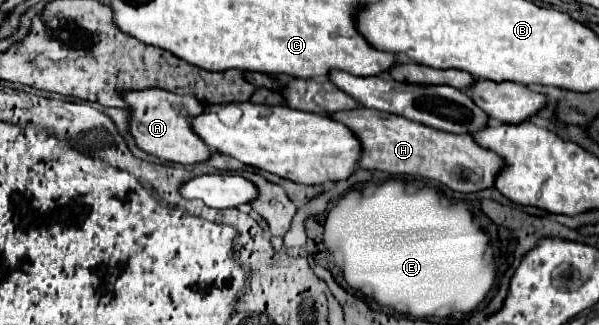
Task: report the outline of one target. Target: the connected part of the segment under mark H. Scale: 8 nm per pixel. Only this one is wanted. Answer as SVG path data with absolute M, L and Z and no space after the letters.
M357 108L347 112L337 112L331 118L343 122L359 136L363 144L363 158L359 166L367 170L381 170L395 176L399 174L423 176L429 180L437 180L449 186L451 190L471 194L493 188L497 180L497 172L501 172L507 166L501 156L479 146L471 136L449 134L443 130L427 128L425 124L409 122L407 118L397 114Z

